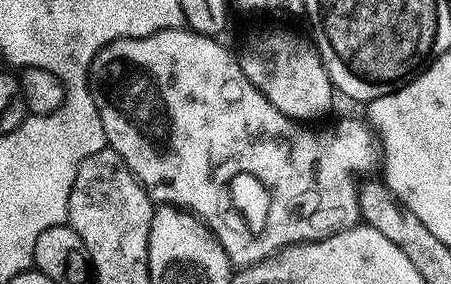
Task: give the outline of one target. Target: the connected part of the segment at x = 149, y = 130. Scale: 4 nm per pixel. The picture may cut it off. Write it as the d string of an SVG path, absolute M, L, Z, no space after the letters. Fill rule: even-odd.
M176 30L174 32L158 32L145 38L136 40L118 40L105 50L97 54L97 58L91 67L91 93L95 96L97 110L101 114L101 122L105 126L108 145L117 154L121 154L123 161L129 166L129 170L136 176L139 183L147 189L151 199L159 206L170 206L182 208L185 212L191 212L199 217L223 244L223 248L229 254L232 265L252 268L263 260L269 260L273 256L279 255L285 248L293 244L315 244L319 240L327 240L336 232L347 232L350 228L356 227L360 223L359 213L359 189L361 179L370 177L370 172L380 171L381 168L381 141L374 128L366 119L363 120L343 120L336 126L335 132L314 132L314 127L306 123L291 120L245 78L240 57L235 56L226 48L219 44L218 39L210 36L199 36L190 30ZM243 176L255 180L255 204L259 207L259 220L255 224L255 229L242 240L243 236L243 212L235 205L235 184L243 180Z

